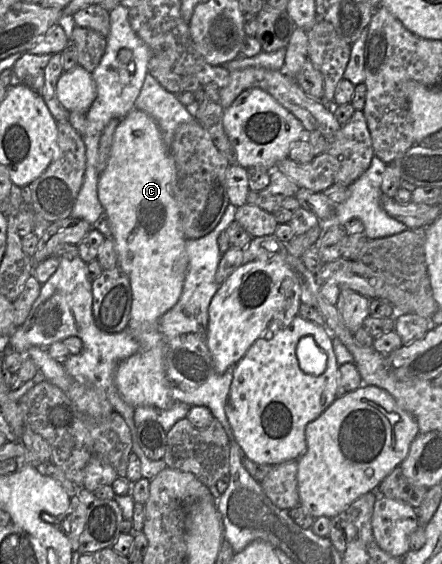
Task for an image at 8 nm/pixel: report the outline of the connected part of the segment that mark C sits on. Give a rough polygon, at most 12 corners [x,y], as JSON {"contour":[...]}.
{"contour":[[131,110],[97,190],[140,349],[115,385],[165,409],[160,318],[188,270],[175,162]]}

